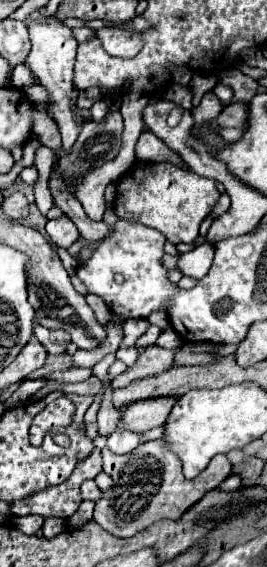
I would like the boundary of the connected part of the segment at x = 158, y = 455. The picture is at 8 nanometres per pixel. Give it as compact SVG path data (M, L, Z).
M163 438L141 442L129 456L115 456L107 448L103 448L101 454L103 470L113 478L113 488L101 496L99 504L95 504L93 520L113 536L121 538L129 538L165 518L177 520L189 506L199 502L205 492L217 488L231 474L231 462L225 454L219 454L195 480L187 480L179 456L167 448Z

